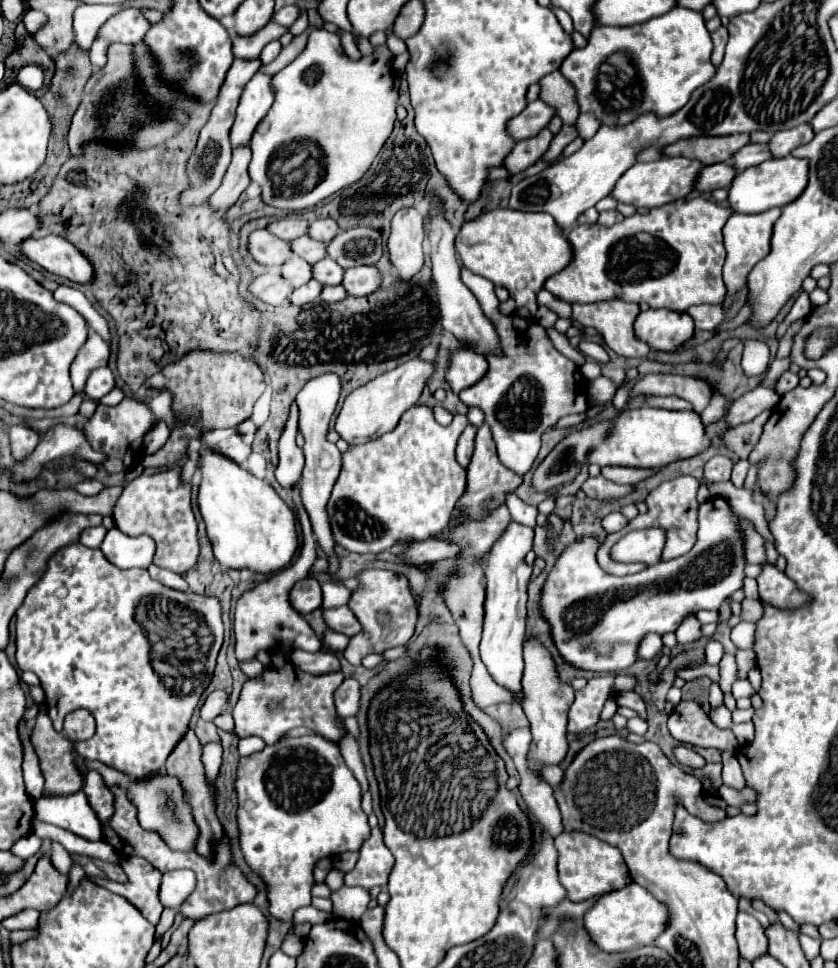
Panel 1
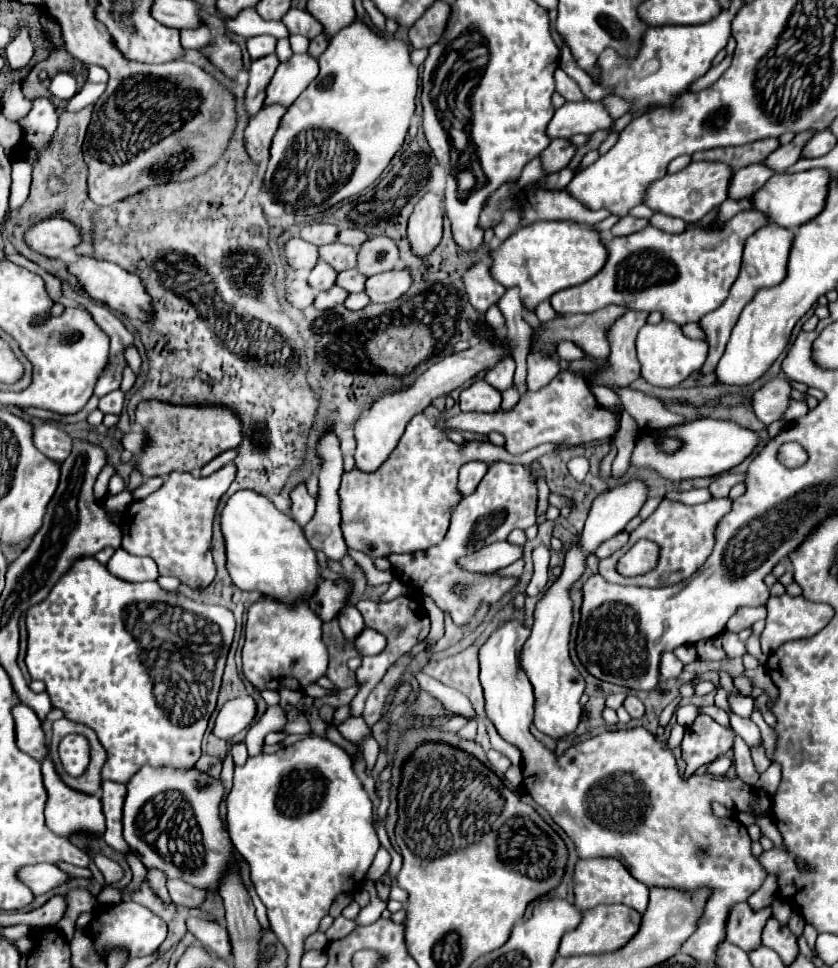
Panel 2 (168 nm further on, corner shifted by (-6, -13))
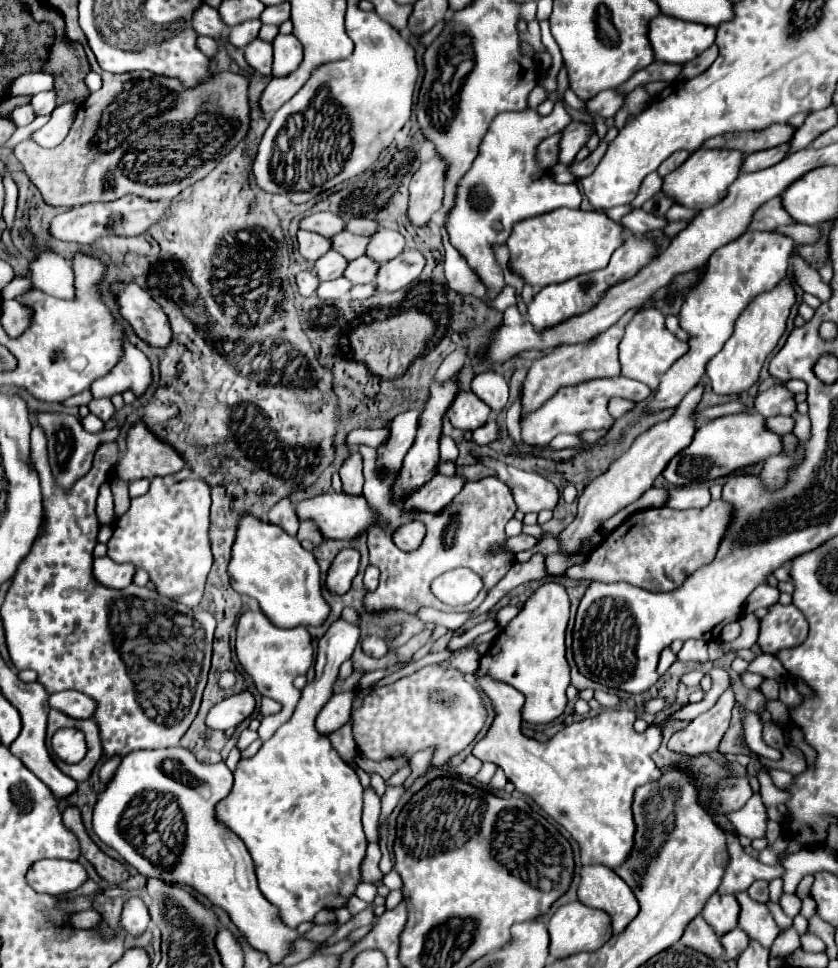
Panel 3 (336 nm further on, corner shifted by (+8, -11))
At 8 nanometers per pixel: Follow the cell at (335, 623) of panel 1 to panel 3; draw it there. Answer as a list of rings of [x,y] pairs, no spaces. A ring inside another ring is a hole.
[[[365,636],[365,638],[361,640],[361,648],[363,648],[363,652],[365,652],[367,656],[373,656],[373,658],[381,658],[381,656],[385,656],[387,650],[389,650],[387,642],[385,642],[383,638],[379,638],[379,636]]]

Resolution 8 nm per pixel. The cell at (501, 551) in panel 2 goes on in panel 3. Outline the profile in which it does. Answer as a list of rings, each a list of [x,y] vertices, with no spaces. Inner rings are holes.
[[[519,534],[519,536],[515,536],[515,538],[507,538],[505,540],[505,544],[501,546],[505,552],[511,552],[511,554],[517,554],[517,552],[521,552],[521,550],[529,550],[529,548],[533,548],[537,544],[537,538],[533,538],[533,536],[525,536],[525,534]]]

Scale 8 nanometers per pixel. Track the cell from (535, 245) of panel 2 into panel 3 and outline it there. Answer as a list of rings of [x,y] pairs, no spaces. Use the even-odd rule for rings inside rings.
[[[559,208],[529,220],[521,220],[513,226],[511,236],[507,238],[509,268],[513,274],[521,276],[525,284],[541,290],[549,284],[559,284],[579,274],[605,268],[613,250],[621,246],[623,238],[625,230],[621,230],[617,222],[611,222],[603,212]]]

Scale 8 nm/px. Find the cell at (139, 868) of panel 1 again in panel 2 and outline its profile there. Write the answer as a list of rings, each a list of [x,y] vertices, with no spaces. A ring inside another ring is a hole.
[[[155,870],[155,872],[149,872],[149,874],[147,874],[147,884],[153,888],[153,892],[155,892],[159,898],[163,898],[165,902],[171,902],[165,882],[167,882],[167,880],[165,880],[165,876],[163,876],[159,870]]]

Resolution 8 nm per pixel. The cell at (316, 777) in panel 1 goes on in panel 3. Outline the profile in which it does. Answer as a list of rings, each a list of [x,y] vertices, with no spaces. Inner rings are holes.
[[[337,618],[329,626],[317,646],[315,682],[303,688],[293,716],[273,734],[273,738],[263,742],[255,756],[239,760],[233,772],[235,782],[231,792],[215,806],[217,822],[227,826],[247,846],[255,864],[261,894],[279,910],[281,922],[289,928],[297,928],[301,922],[313,920],[323,908],[345,906],[349,896],[355,892],[355,886],[361,882],[359,868],[367,848],[361,828],[363,786],[357,774],[333,750],[329,738],[319,734],[315,728],[315,716],[333,696],[333,684],[339,676],[339,666],[351,658],[359,634],[359,626],[349,624],[343,618]]]

